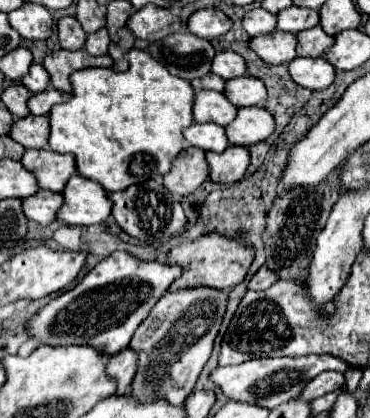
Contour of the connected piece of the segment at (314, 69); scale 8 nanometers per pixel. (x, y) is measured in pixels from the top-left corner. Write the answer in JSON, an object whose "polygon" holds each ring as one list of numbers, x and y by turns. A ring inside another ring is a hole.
{"polygon":[[296,57,288,65,290,77,294,83,306,89,326,89,334,81,334,69,332,65,318,57,318,59,306,59,306,57]]}

